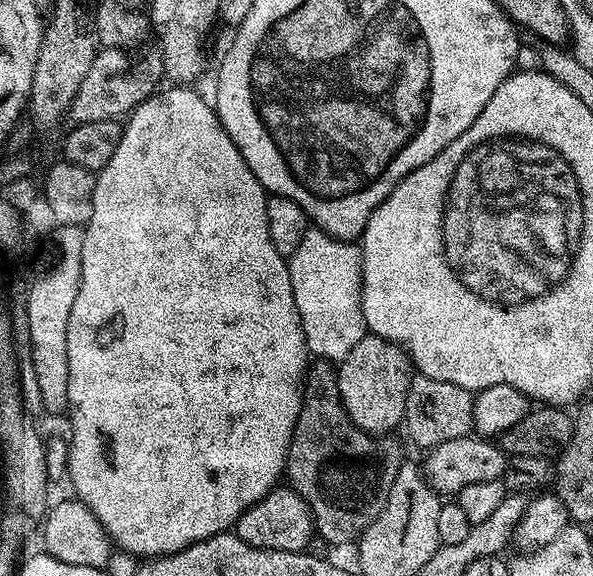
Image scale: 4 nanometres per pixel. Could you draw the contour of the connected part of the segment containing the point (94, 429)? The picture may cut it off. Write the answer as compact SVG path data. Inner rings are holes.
M166 86L155 91L134 111L130 112L122 129L122 137L115 153L104 167L96 172L94 182L94 197L92 198L92 214L84 226L84 250L82 251L82 277L80 290L76 294L76 302L72 302L72 314L68 317L68 417L70 416L70 457L66 460L66 468L70 471L70 484L74 487L73 495L82 501L100 522L100 526L109 534L111 541L118 544L126 552L131 552L138 558L153 558L167 556L169 552L179 552L201 540L212 538L221 532L229 532L237 525L238 520L252 505L263 500L268 493L274 491L276 485L283 479L286 466L286 452L290 448L290 439L300 414L302 405L302 386L308 367L308 351L305 344L304 330L301 326L301 316L297 312L296 298L293 297L292 279L289 278L287 257L281 256L272 246L272 234L268 234L268 214L266 213L267 191L248 170L248 162L236 150L236 142L228 138L224 126L220 122L217 111L211 101L197 96L190 86Z

